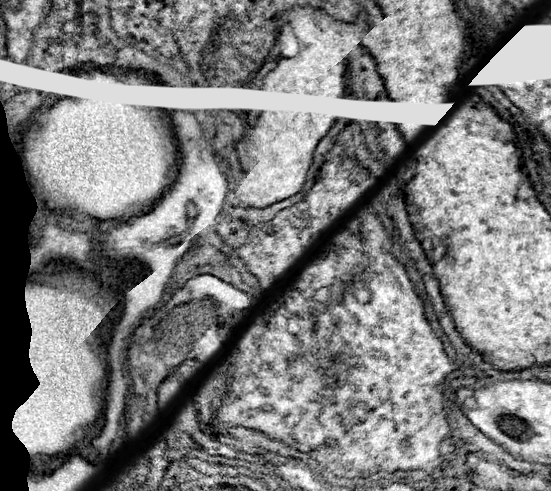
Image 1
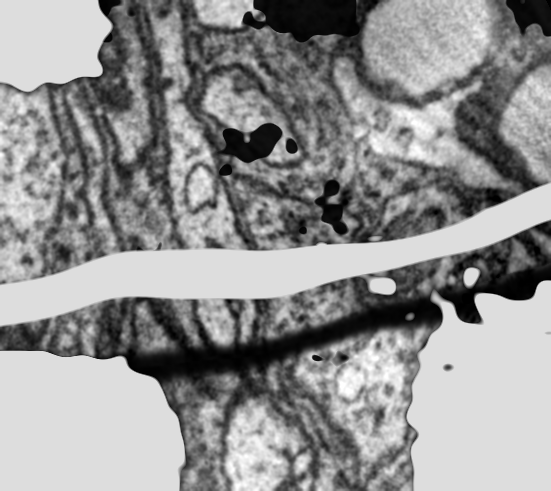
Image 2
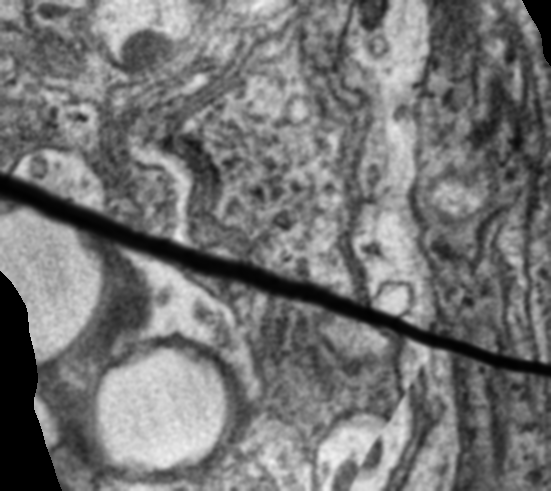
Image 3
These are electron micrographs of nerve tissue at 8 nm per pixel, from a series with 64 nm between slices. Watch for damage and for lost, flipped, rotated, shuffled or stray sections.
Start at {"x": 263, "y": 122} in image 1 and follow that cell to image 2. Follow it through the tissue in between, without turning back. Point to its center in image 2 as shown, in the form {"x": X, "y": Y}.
{"x": 256, "y": 121}

